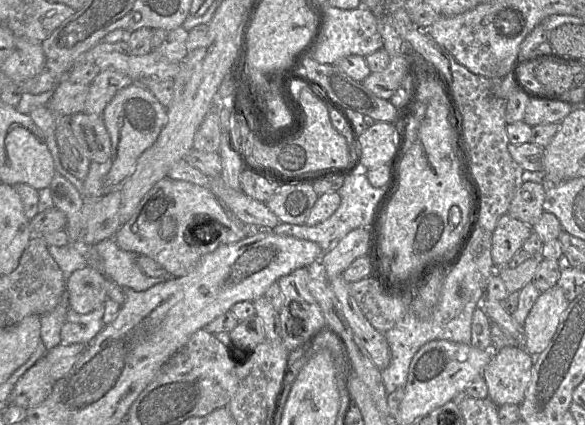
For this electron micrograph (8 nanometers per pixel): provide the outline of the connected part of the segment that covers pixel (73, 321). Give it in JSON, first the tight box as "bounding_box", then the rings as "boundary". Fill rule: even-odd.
{"bounding_box":[61,304,104,345],"boundary":[[[104,304],[89,314],[78,314],[69,308],[61,330],[61,345],[89,344],[104,329]]]}

